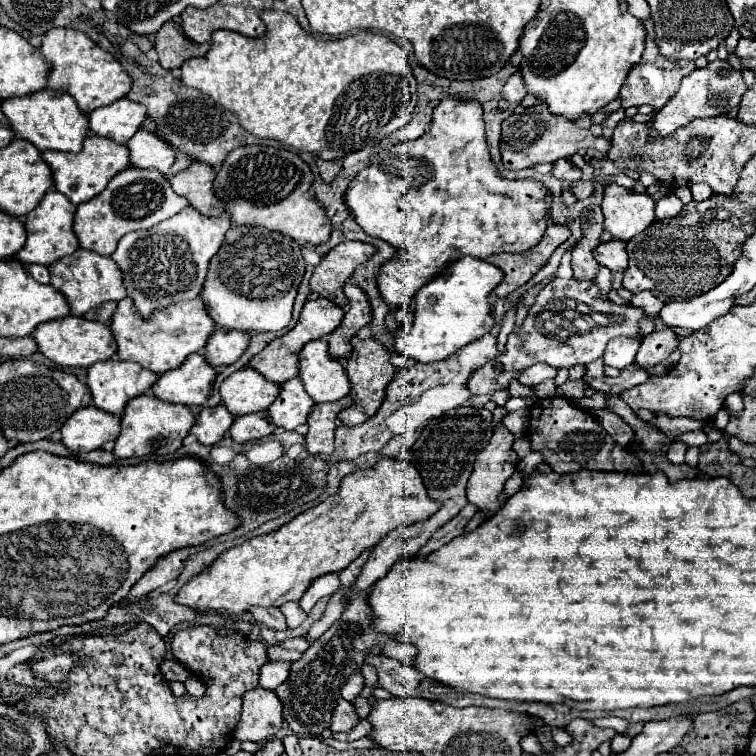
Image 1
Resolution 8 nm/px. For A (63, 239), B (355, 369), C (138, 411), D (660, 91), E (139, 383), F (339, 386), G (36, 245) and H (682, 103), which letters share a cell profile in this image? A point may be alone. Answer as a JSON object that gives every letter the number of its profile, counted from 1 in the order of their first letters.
{"A":1,"B":2,"C":3,"D":4,"E":5,"F":6,"G":1,"H":7}

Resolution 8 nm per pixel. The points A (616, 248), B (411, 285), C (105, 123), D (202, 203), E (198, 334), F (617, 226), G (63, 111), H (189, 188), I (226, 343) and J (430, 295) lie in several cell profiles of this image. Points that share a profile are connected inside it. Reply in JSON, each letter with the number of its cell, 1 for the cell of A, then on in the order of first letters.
{"A":1,"B":2,"C":3,"D":4,"E":5,"F":6,"G":7,"H":4,"I":8,"J":9}

